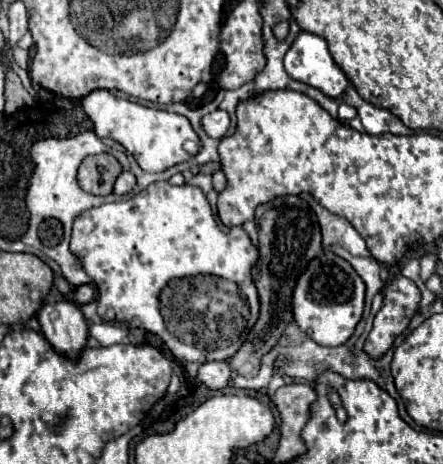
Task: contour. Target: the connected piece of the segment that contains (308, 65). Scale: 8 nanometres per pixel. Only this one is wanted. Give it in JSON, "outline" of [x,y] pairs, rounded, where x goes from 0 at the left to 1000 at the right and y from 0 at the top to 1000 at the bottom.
{"outline":[[[679,69],[643,116],[643,151],[661,172],[707,185],[752,216],[779,207],[788,185],[779,155],[747,125],[738,91],[698,69]]]}

